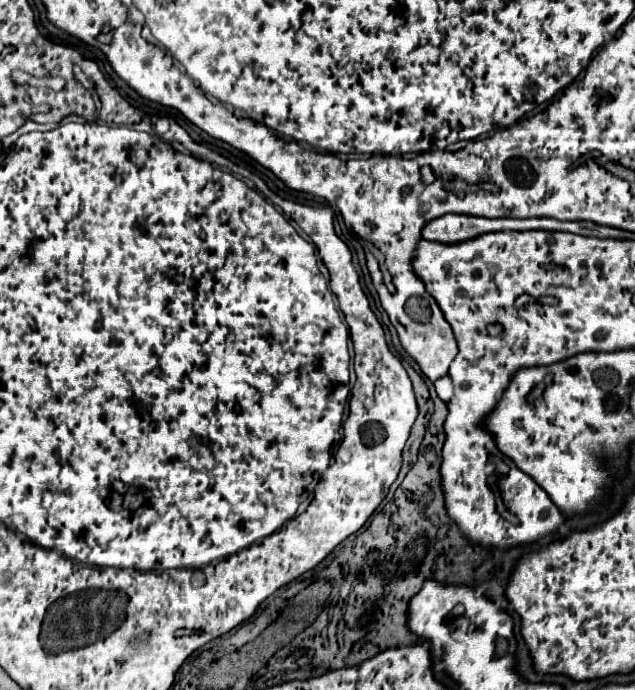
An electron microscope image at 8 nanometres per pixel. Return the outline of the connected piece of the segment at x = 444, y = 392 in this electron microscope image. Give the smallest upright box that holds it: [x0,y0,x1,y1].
[435,375,453,403]

